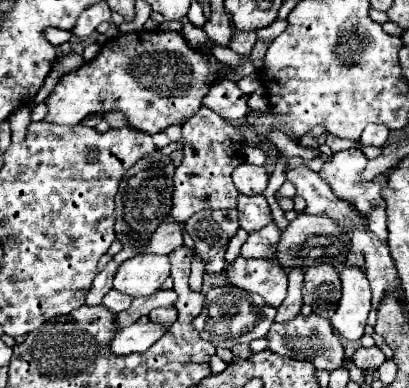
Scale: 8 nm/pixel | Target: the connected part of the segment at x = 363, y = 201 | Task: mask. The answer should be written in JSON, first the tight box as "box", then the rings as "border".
{"box":[320,148,388,242],"border":[[[354,148],[354,150],[342,150],[336,152],[320,170],[320,176],[324,176],[324,180],[328,180],[328,184],[332,186],[332,190],[336,192],[336,196],[340,200],[352,202],[360,214],[364,214],[368,218],[368,228],[378,236],[380,242],[388,240],[388,230],[386,230],[386,200],[382,198],[382,188],[388,184],[388,176],[380,174],[374,180],[360,180],[364,168],[368,164],[368,158],[362,154],[362,150]]]}

